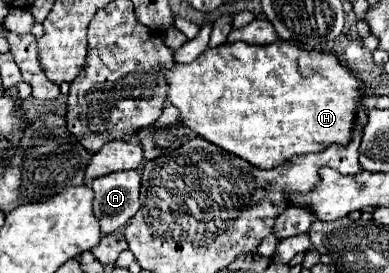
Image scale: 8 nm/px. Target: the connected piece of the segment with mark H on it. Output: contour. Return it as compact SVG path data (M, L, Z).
M285 40L267 46L233 42L207 48L195 62L175 62L163 76L167 76L169 86L167 100L179 110L183 126L259 168L275 168L293 154L321 152L329 144L347 144L351 140L355 110L361 106L359 80L333 54L309 52Z

